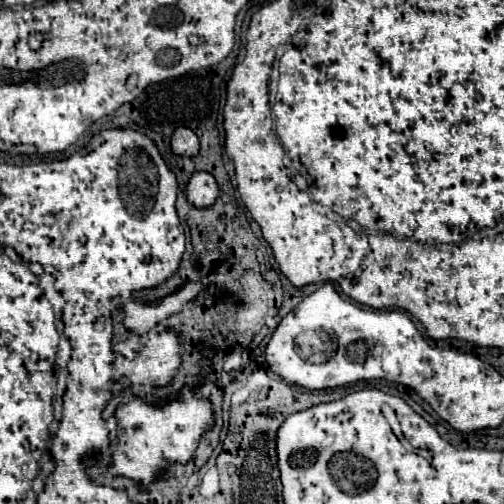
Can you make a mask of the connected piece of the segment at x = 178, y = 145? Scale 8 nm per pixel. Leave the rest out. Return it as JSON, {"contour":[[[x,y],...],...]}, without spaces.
{"contour":[[[176,128],[172,136],[172,150],[180,156],[196,156],[198,154],[198,136],[190,128]]]}

